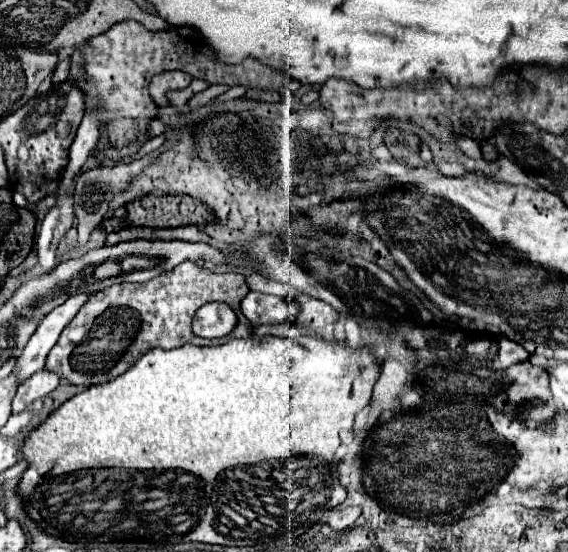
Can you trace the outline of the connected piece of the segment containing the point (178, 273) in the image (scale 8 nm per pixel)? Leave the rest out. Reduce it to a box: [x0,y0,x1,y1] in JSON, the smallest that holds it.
[46,261,250,387]

